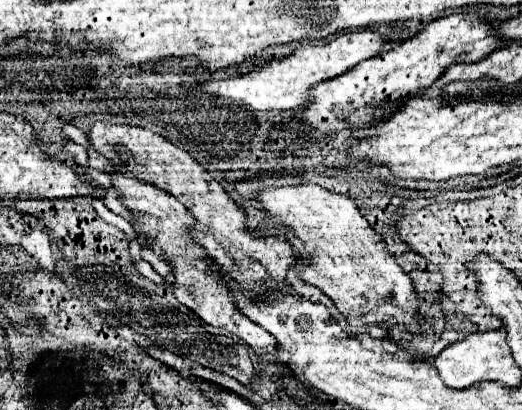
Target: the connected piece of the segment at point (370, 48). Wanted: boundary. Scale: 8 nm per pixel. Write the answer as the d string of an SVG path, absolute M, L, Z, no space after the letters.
M365 29L355 33L343 33L339 39L327 43L327 45L305 45L297 49L293 55L285 59L271 59L267 65L239 77L231 77L227 81L207 81L197 85L201 91L211 93L213 97L225 97L241 101L255 111L269 111L269 109L305 109L305 103L309 103L309 89L321 81L333 79L337 75L343 75L345 71L353 69L357 63L379 55L385 49L385 35Z

